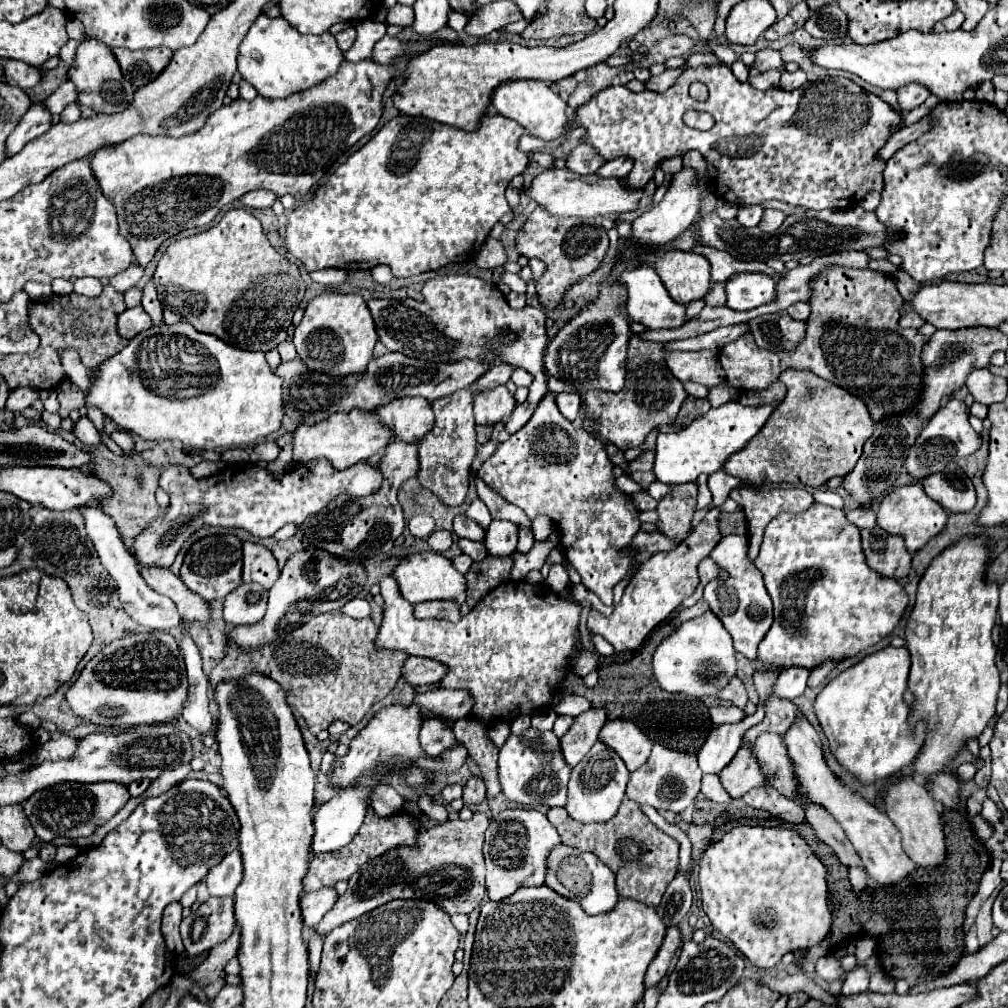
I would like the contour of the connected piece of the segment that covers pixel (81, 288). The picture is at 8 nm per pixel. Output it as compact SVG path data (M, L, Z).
M85 277L85 279L75 281L75 293L85 295L85 297L97 297L101 293L101 289L103 289L103 283L93 277Z

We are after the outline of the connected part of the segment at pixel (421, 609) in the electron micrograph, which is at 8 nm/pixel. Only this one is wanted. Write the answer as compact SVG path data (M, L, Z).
M427 601L421 605L415 605L415 617L417 619L447 619L451 623L457 623L461 619L461 609L453 605L451 601Z

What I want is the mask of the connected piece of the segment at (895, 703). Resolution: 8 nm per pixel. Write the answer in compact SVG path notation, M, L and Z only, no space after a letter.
M885 647L851 669L841 671L837 677L833 677L823 691L817 695L813 709L815 715L823 727L823 733L829 741L829 749L837 763L845 767L861 785L871 785L877 781L885 781L889 775L895 775L897 771L905 769L907 765L913 763L915 755L919 753L919 747L923 743L923 731L925 727L915 727L913 731L907 725L907 715L909 715L909 705L903 703L903 693L907 689L907 675L909 675L909 651L907 649L895 649L895 647Z

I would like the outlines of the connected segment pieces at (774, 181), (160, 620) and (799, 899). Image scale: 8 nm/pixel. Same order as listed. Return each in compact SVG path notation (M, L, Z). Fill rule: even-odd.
M699 65L687 67L679 79L663 93L641 91L633 93L627 87L607 87L595 95L587 105L577 109L573 127L585 127L585 143L593 145L603 159L631 157L635 161L633 171L627 175L625 185L631 189L645 187L653 177L655 167L675 155L685 155L691 149L699 149L705 161L713 163L719 171L715 179L715 193L735 205L753 205L767 199L779 199L789 205L799 205L805 209L849 209L859 205L869 191L883 191L883 169L887 161L877 157L877 151L889 141L891 133L903 123L901 113L897 113L881 97L861 89L857 83L845 77L831 77L827 81L805 83L799 89L785 91L779 87L759 91L749 81L741 83L733 71L723 65ZM701 81L707 85L707 101L695 101L689 95L689 85ZM685 111L707 111L713 115L715 125L709 131L689 129L683 123Z
M87 507L87 509L81 509L81 515L85 517L85 529L87 529L87 535L91 537L97 553L99 553L99 559L103 563L103 567L109 571L109 575L113 577L113 581L117 583L117 589L119 589L119 601L125 609L125 613L139 625L143 627L151 627L151 629L161 629L161 631L167 631L171 627L177 627L179 625L179 613L177 613L177 605L173 605L173 601L169 601L169 597L149 589L149 585L145 585L143 577L139 575L137 571L137 565L133 561L133 555L125 549L123 545L123 539L121 539L121 533L117 531L113 519L109 515L105 515L101 509L93 509L93 507Z
M733 827L719 841L711 843L699 861L701 905L713 927L759 969L773 969L785 953L807 951L819 945L831 931L827 869L793 829L779 827Z

